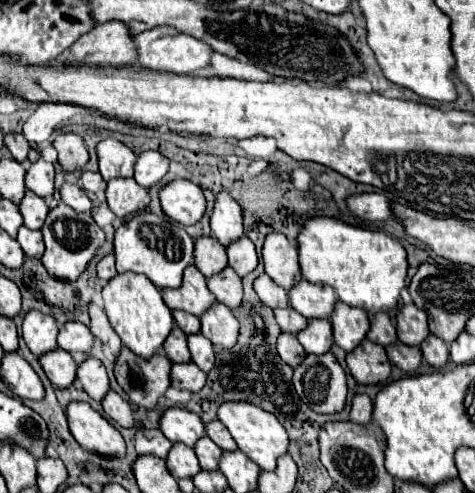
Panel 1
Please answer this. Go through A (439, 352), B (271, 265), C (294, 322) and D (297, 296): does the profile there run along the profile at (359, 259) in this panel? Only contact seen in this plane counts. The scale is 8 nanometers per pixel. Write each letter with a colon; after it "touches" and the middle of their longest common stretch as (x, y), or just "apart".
A: apart
B: touches (298, 262)
C: apart
D: touches (323, 285)

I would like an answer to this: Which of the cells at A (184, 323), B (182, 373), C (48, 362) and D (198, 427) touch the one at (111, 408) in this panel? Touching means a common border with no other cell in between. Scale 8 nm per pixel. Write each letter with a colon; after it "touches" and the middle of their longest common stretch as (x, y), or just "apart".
A: apart
B: apart
C: apart
D: apart

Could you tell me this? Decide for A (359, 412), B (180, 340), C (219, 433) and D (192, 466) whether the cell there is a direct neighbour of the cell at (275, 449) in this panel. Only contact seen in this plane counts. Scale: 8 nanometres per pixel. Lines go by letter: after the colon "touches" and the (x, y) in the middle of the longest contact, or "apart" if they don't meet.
A: apart
B: apart
C: touches (229, 432)
D: apart

